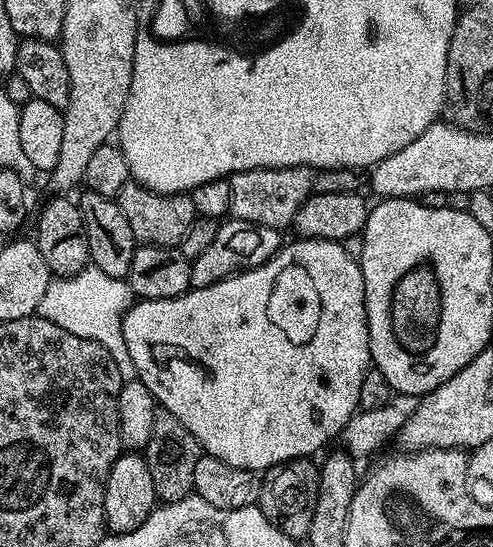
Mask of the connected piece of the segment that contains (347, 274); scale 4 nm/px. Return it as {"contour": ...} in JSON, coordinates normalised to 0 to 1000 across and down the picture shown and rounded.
{"contour":[[[627,433],[592,437],[586,448],[584,442],[570,446],[566,459],[523,488],[497,492],[493,499],[479,499],[473,506],[450,510],[426,525],[383,527],[379,536],[345,547],[284,547],[254,565],[247,612],[256,620],[264,656],[272,656],[276,689],[302,709],[318,742],[345,751],[347,759],[394,795],[394,803],[420,834],[450,839],[450,846],[467,846],[467,854],[513,861],[542,861],[574,843],[625,839],[641,832],[633,828],[645,826],[671,799],[688,801],[702,773],[730,748],[726,715],[734,715],[734,693],[742,693],[746,676],[757,673],[755,644],[730,481],[698,453],[688,441],[655,441]]]}

